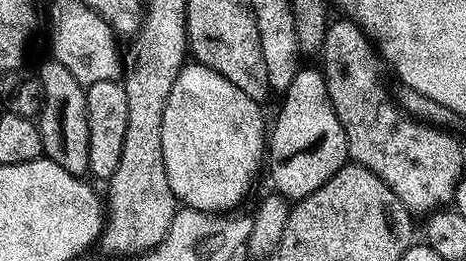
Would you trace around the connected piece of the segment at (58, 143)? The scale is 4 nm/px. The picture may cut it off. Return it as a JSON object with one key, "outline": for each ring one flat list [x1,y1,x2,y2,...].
{"outline":[[48,60,48,62,42,64,41,70,39,69,39,77,43,84,43,92,45,93,45,103,39,115,41,139,45,149,44,157,49,158,55,164,59,164,59,168,67,168,67,172,78,176,88,175,89,133,87,132,86,87,81,86,79,80,75,80,75,76,71,76,71,72,67,72,67,68,63,64,54,60]]}

